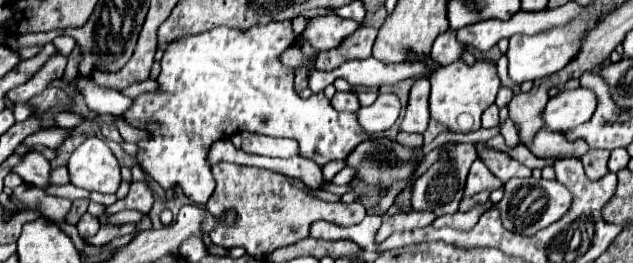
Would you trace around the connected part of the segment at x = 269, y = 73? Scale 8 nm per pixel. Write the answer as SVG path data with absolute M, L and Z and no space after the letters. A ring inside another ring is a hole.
M290 20L270 22L266 26L254 26L250 30L232 30L232 28L214 28L196 36L180 38L168 44L162 56L162 72L158 76L160 92L142 94L134 100L132 108L124 118L136 126L146 128L154 134L152 142L140 144L140 166L166 190L174 184L180 184L184 194L194 202L208 202L214 192L214 178L210 164L206 162L206 150L210 142L220 138L230 138L238 132L256 132L264 136L284 136L294 138L300 144L300 155L324 166L330 160L346 158L356 144L368 138L368 134L356 122L356 116L350 112L338 112L323 92L302 99L294 92L294 70L280 64L280 54L294 42L294 32Z

